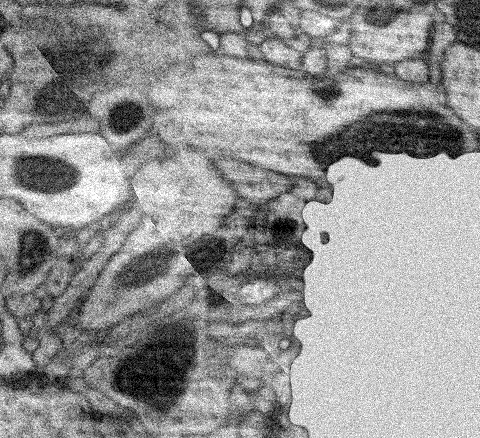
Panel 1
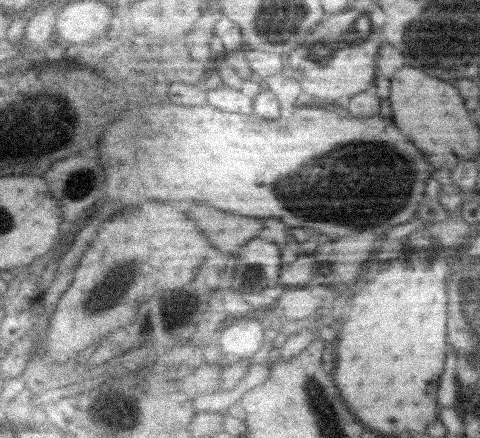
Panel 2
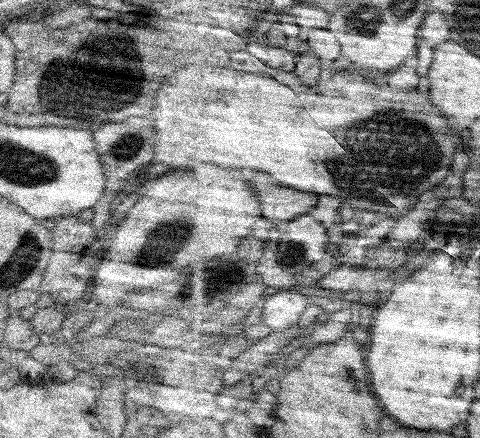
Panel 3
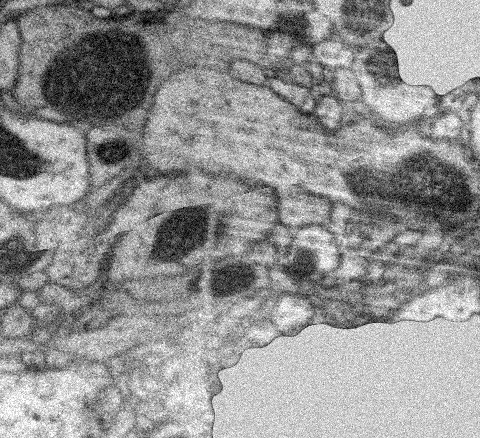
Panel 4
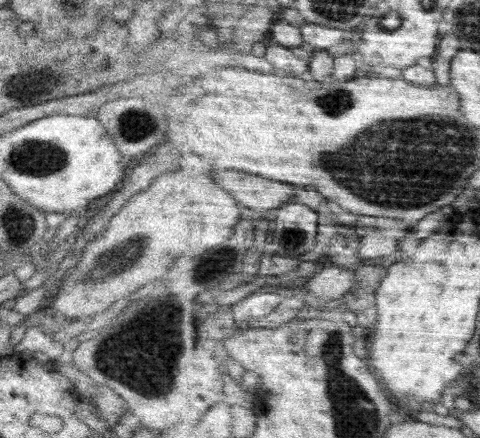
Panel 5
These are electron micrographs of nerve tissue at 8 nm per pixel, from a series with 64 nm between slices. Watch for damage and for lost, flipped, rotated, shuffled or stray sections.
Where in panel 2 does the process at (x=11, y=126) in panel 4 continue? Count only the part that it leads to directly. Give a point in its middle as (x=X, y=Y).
(x=5, y=224)

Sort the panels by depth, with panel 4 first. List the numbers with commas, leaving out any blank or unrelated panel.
4, 3, 2, 1, 5

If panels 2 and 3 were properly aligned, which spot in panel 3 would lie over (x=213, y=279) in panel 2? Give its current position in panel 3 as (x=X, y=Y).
(x=259, y=251)

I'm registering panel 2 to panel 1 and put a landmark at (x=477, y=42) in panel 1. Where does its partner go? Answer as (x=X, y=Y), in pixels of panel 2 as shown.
(x=426, y=64)

